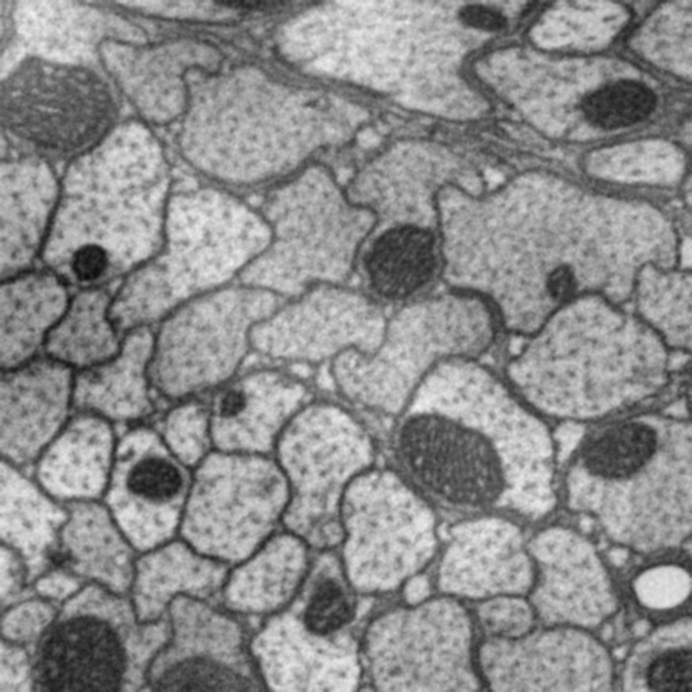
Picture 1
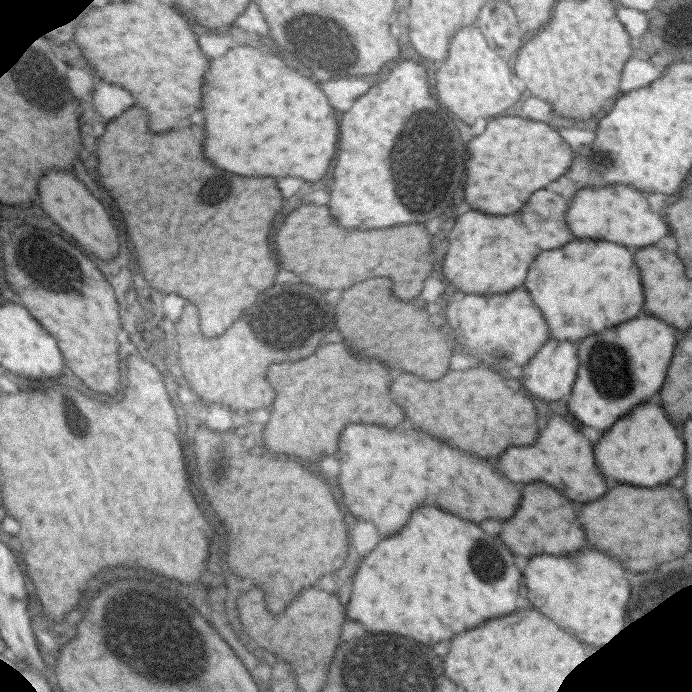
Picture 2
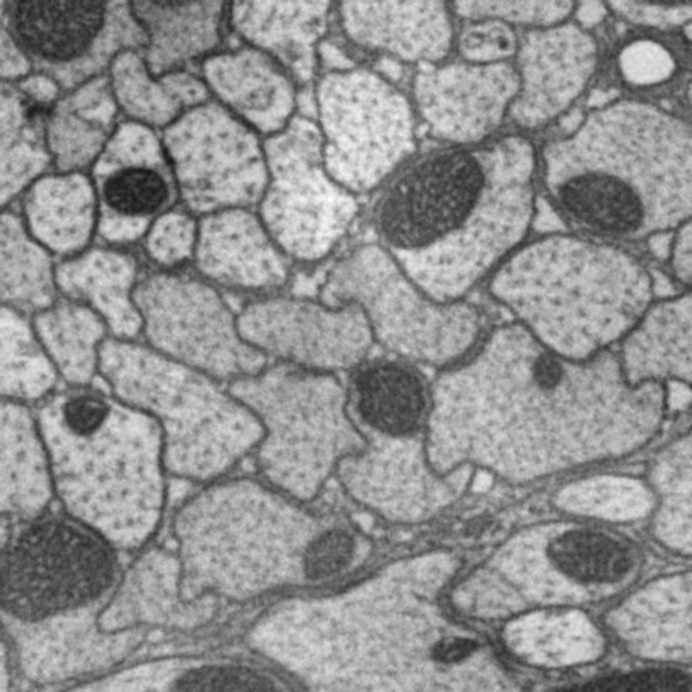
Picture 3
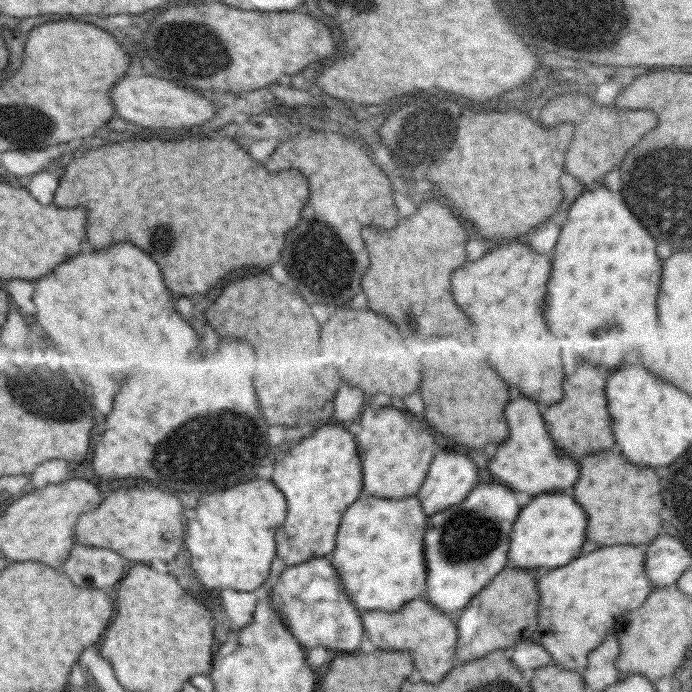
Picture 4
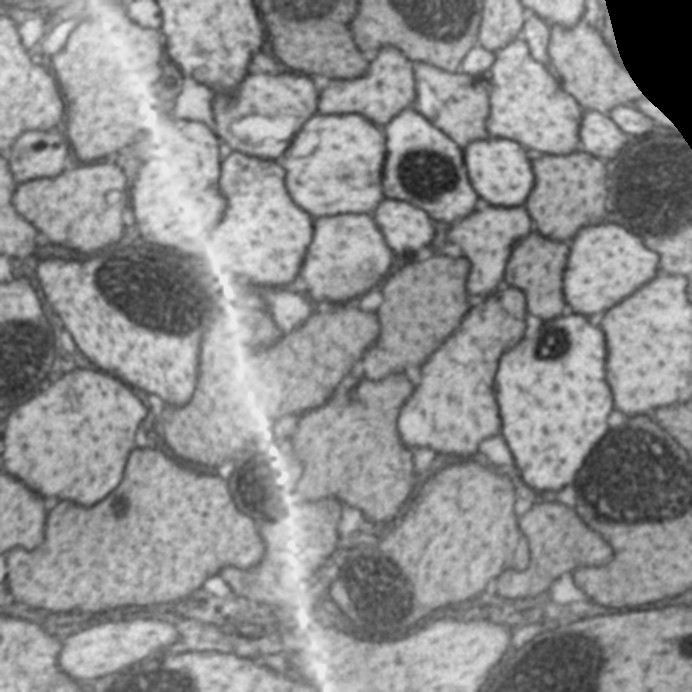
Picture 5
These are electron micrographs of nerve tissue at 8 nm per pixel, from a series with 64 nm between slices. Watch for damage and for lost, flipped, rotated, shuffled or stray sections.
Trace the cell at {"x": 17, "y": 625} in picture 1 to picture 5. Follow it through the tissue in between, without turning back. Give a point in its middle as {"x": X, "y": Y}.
{"x": 501, "y": 14}

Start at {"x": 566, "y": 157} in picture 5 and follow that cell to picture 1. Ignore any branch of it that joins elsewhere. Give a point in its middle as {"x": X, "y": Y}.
{"x": 28, "y": 408}

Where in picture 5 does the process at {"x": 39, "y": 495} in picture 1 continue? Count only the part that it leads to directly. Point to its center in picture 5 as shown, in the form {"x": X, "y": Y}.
{"x": 526, "y": 106}

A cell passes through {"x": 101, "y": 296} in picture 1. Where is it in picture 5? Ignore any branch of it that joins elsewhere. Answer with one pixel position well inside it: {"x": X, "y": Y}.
{"x": 532, "y": 267}

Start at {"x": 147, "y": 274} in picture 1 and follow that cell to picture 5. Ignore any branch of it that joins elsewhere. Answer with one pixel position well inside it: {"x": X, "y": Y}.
{"x": 452, "y": 408}

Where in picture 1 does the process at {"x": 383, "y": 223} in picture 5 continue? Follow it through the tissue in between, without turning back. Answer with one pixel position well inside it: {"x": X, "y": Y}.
{"x": 187, "y": 427}

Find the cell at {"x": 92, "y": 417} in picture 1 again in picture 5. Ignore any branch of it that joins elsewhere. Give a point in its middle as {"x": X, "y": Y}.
{"x": 498, "y": 174}

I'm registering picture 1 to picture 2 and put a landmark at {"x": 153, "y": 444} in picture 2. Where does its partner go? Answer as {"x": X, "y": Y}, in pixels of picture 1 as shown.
{"x": 395, "y": 71}

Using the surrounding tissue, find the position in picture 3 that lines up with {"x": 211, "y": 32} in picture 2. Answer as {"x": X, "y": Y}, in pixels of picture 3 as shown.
{"x": 674, "y": 286}

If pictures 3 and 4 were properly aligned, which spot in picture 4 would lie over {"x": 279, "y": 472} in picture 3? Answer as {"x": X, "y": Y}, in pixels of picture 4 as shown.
{"x": 451, "y": 229}

